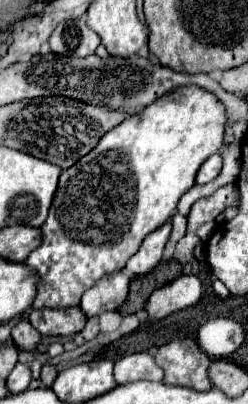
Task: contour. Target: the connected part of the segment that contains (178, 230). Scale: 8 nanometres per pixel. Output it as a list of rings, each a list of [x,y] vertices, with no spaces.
[[[175,214],[175,216],[171,218],[171,224],[173,224],[171,240],[177,242],[177,240],[181,240],[181,238],[185,236],[185,232],[187,232],[187,216],[183,216],[183,214]]]

